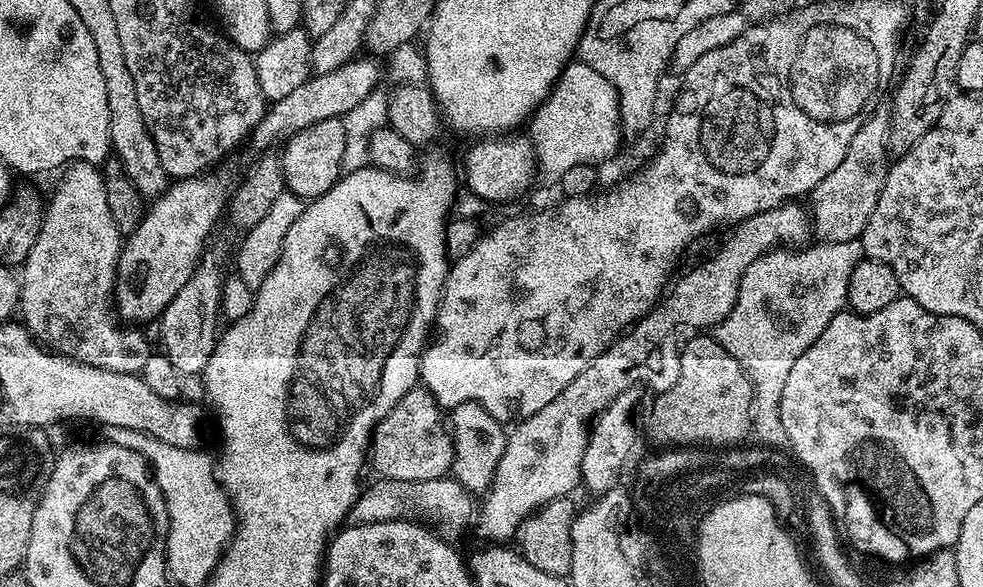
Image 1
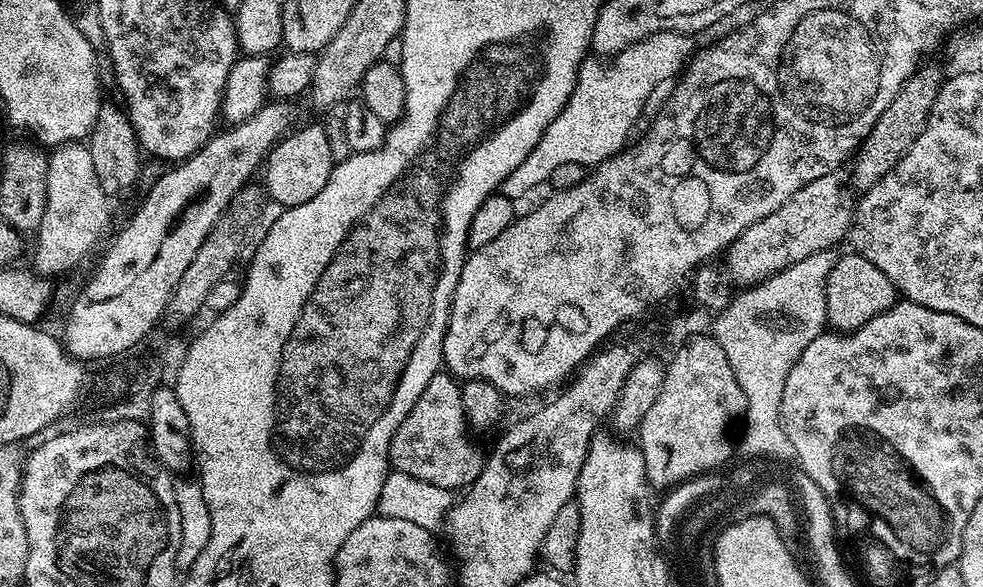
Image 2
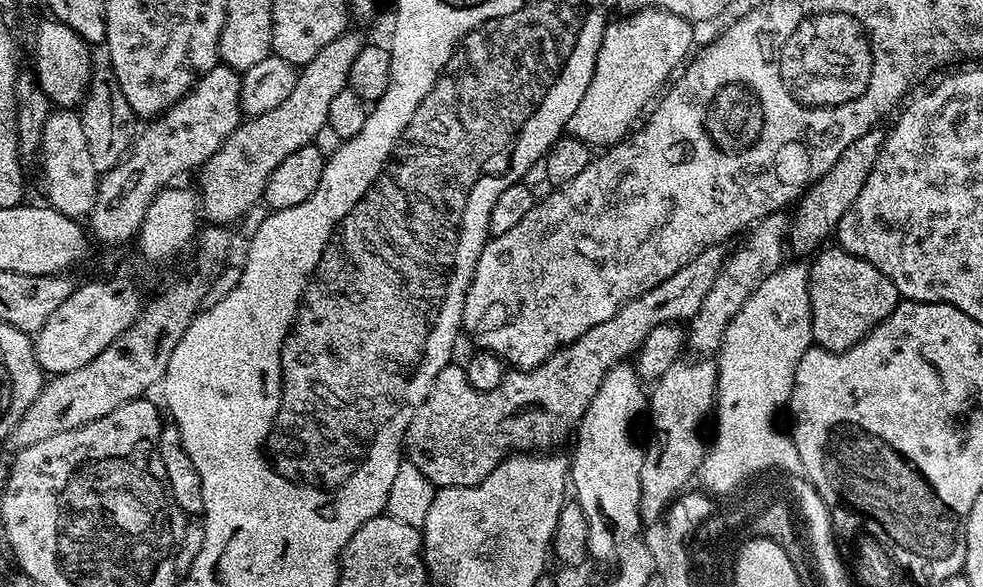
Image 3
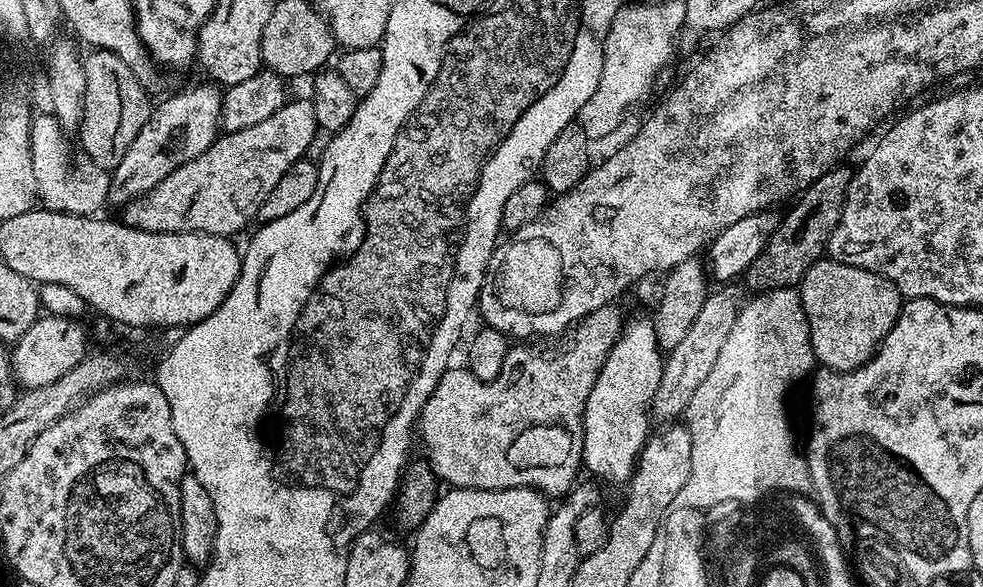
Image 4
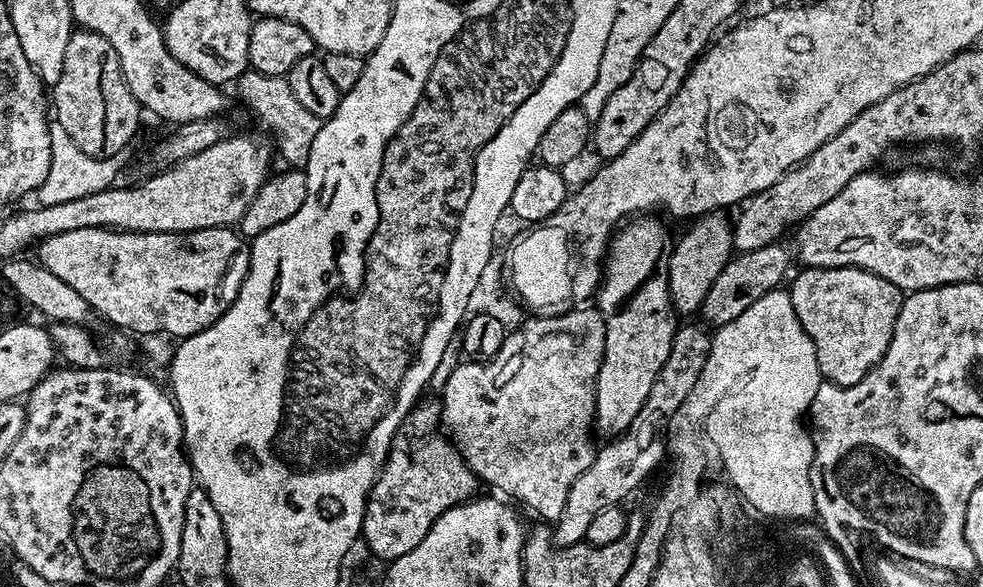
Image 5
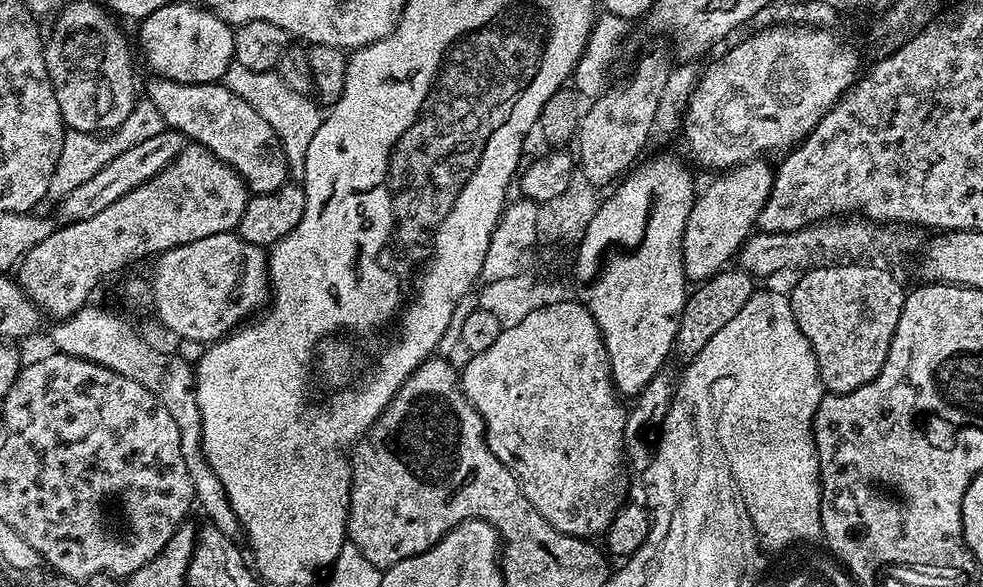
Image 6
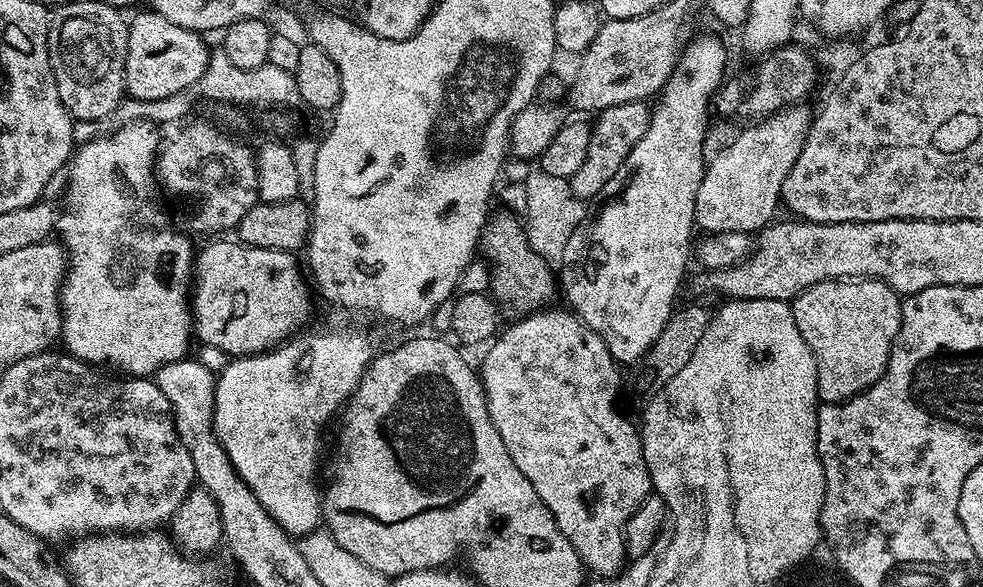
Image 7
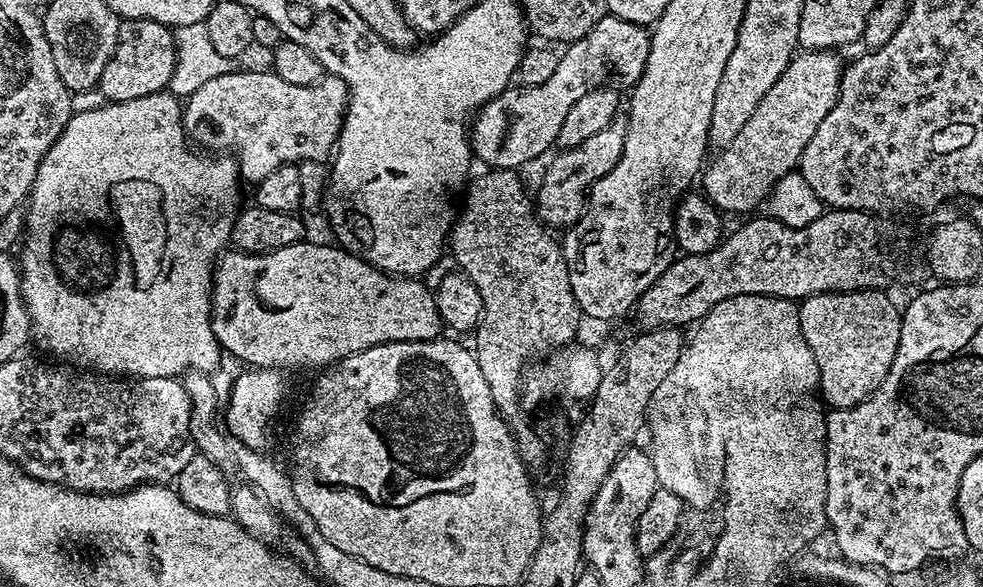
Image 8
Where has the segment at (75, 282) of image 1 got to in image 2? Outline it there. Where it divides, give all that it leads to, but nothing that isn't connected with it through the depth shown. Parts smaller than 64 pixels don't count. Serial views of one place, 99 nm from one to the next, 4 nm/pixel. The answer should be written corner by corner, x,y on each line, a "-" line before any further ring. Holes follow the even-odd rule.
73,142
58,144
51,149
48,157
45,214
35,233
36,264
35,271
41,276
57,278
63,272
72,272
83,260
92,256
96,247
101,247
100,239
108,232
108,197
98,182
94,171
94,158
90,158
87,143

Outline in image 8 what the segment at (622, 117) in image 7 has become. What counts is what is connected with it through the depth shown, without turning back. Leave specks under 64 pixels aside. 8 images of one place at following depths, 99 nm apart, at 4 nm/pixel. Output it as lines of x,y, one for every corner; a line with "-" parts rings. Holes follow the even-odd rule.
617,118
610,122
610,126
606,126
606,130
601,130
598,134
592,135
582,146
559,153
560,157
549,166
548,173
544,176
544,185
540,188
538,216
545,225
564,224
563,226
571,226
580,221
580,217
584,215
584,210
588,206
588,194
598,182
598,178
610,174
610,170
614,170
614,166
618,166
618,162
622,158
622,150
626,146
627,134
627,119

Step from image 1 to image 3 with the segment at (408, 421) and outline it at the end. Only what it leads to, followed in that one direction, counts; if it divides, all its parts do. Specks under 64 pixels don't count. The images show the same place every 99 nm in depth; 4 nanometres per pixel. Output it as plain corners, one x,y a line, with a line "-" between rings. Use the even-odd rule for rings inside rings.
720,246
702,250
702,254
686,262
686,266
678,270
678,274
654,286
654,290
626,302
618,310
618,314
614,314
614,318
598,322
598,326
586,330
586,334
579,336
572,344
561,346
553,356
546,358
546,362
542,362
536,368
509,371
504,381
494,390
474,390
463,367
456,362
448,364
442,370
442,374
434,378
430,394
424,399
422,406
418,406
414,418
410,418
410,426
404,432
403,455
410,462
414,462
414,466
418,466
418,470
422,470
422,474
426,474
426,478
430,478
430,482
437,488
461,488
482,482
482,478
489,476
509,454
528,454
533,450
555,449
552,448
555,444
560,444
567,436
569,439
573,435
576,425
586,414
586,406
590,406
594,394
598,394
602,378
606,378
606,374
614,366
635,357
642,342
646,342
646,334
650,334
650,330
654,330
659,324
690,322
694,314
698,314
706,294
714,286
714,278
718,278
724,266
724,250

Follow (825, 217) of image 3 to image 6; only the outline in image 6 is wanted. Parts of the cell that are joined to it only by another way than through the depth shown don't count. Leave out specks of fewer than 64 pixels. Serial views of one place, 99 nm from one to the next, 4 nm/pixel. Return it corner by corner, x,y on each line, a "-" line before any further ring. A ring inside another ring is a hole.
729,266
703,281
697,288
700,288
697,292
696,289
689,291
688,299
684,301
680,329
676,335
675,351
681,352
684,358
699,354
702,346
706,346
706,342
710,342
710,338
714,338
714,334
718,334
718,330
722,330
722,326
726,326
726,322
730,322
730,318
734,318
734,314
738,314
738,310
746,306
746,302
750,302
758,284
751,273
739,266

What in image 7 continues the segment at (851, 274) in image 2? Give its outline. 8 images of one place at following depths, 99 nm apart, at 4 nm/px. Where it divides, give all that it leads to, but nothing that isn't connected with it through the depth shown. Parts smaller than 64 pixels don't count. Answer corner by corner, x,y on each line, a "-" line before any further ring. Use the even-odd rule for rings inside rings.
849,278
846,280
827,280
810,286
791,301
794,322
798,325
798,334
806,338
806,346
814,354
818,382
816,395
823,403
842,404
862,394
888,368
888,359
896,341
896,335
902,322
902,296
886,282
871,278

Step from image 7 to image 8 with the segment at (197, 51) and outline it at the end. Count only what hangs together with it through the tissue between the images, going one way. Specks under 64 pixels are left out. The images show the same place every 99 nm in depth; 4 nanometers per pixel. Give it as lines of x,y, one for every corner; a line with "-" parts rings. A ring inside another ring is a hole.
153,20
124,22
118,30
118,46
106,70
102,70
98,92
105,96
105,101
113,104
146,98
146,94
165,91
172,83
175,69
176,38
173,29

